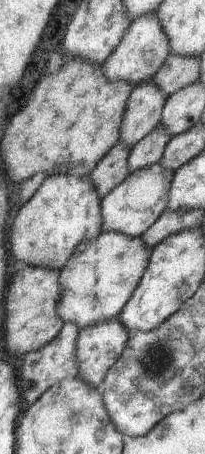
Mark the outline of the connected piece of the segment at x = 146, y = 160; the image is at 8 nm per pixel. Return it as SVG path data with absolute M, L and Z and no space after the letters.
M159 124L146 138L130 148L127 160L130 172L140 172L144 168L158 164L170 139L171 134Z

